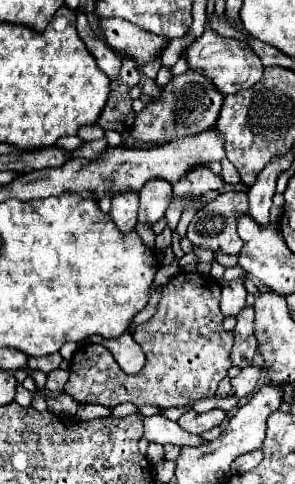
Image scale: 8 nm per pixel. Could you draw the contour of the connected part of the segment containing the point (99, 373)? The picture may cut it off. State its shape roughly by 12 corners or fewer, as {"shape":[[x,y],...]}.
{"shape":[[178,272],[134,330],[130,376],[102,344],[70,360],[82,404],[162,410],[214,396],[232,366],[218,280]]}

